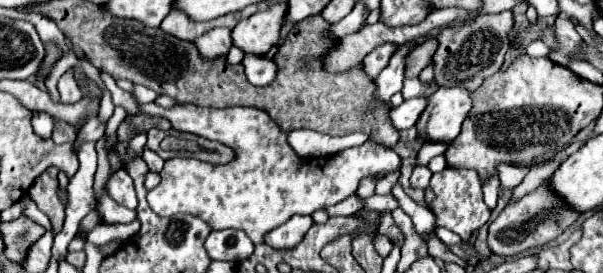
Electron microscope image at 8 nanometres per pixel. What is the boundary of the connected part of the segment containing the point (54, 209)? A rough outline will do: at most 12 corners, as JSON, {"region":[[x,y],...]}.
{"region":[[49,166],[29,194],[59,232],[65,208],[57,200],[57,168]]}

